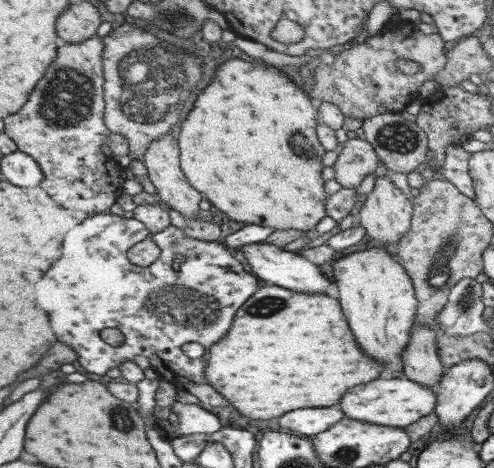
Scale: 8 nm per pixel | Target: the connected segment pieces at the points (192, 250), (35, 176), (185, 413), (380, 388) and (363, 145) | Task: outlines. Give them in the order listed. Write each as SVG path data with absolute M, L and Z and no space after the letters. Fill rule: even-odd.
M110 212L91 214L65 238L63 258L49 270L49 276L45 276L41 284L37 284L37 300L41 300L41 306L51 314L53 328L57 328L59 340L77 351L79 358L76 365L79 369L102 375L106 379L111 368L118 368L125 359L133 359L140 354L148 358L150 366L160 378L175 387L179 384L177 380L181 378L181 385L185 384L185 388L193 392L187 384L209 386L203 374L203 368L207 366L207 354L203 358L191 358L183 351L183 346L189 342L199 342L201 346L211 348L215 342L219 342L229 332L237 310L257 294L260 277L247 272L239 259L229 252L227 244L220 243L219 240L207 242L189 238L184 230L176 226L169 226L156 235L161 247L161 258L157 263L151 266L133 264L128 257L129 249L151 236L155 234L135 217L125 218ZM177 253L183 254L185 260L175 271L173 256ZM105 328L117 328L121 331L125 336L124 343L116 347L107 344L101 338L101 330Z
M13 152L1 159L2 180L17 187L39 187L45 180L41 165L26 152Z
M176 398L170 410L177 417L175 425L175 430L177 430L176 437L197 433L213 435L217 431L224 430L219 416L213 414L213 412L203 410L197 403L183 404L179 398Z
M391 377L371 380L369 384L359 384L357 388L349 388L349 392L337 402L337 406L351 420L404 429L407 425L411 425L431 413L434 408L434 399L435 394L431 389L411 383L411 380L405 378Z
M347 138L338 144L336 150L337 158L331 167L334 170L333 179L341 188L355 189L365 176L373 174L377 168L376 152L365 139Z

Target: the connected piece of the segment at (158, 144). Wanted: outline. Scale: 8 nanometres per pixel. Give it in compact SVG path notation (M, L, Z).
M167 132L165 136L161 136L149 144L149 150L145 154L143 163L148 170L147 177L156 188L163 203L171 206L173 210L181 212L185 218L193 218L193 220L198 217L202 218L204 214L201 212L199 204L203 200L203 194L189 183L189 179L181 167L181 149L177 134Z

